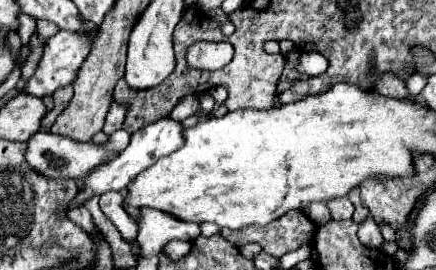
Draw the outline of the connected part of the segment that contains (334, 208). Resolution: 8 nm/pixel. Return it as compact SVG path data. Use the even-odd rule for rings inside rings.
M335 198L333 202L327 202L333 220L349 220L355 212L353 204L349 202L349 198Z

